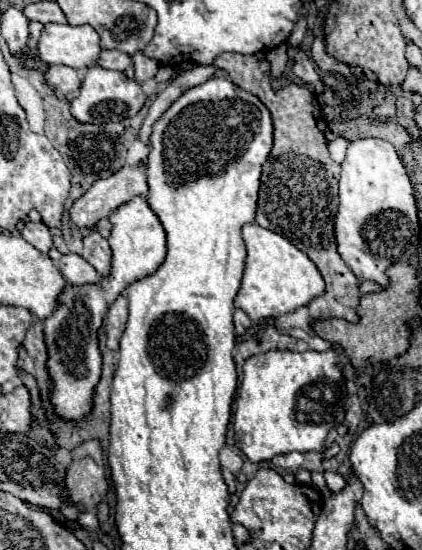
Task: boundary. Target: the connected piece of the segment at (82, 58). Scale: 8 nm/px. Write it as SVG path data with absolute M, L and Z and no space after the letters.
M47 24L39 38L39 56L49 64L65 64L75 70L97 62L101 38L91 26Z

